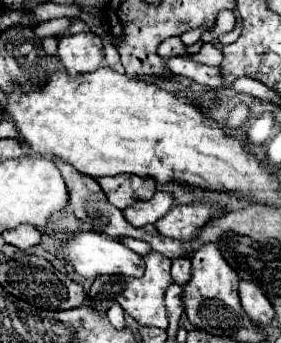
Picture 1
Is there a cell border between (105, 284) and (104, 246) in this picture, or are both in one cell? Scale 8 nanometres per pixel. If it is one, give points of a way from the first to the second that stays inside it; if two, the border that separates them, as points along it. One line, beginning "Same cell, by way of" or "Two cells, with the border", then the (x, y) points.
Two cells, with the border (94, 279), (98, 278), (100, 275), (127, 275), (132, 277), (141, 277), (143, 275), (143, 272), (145, 271), (145, 263), (142, 261), (141, 256)

